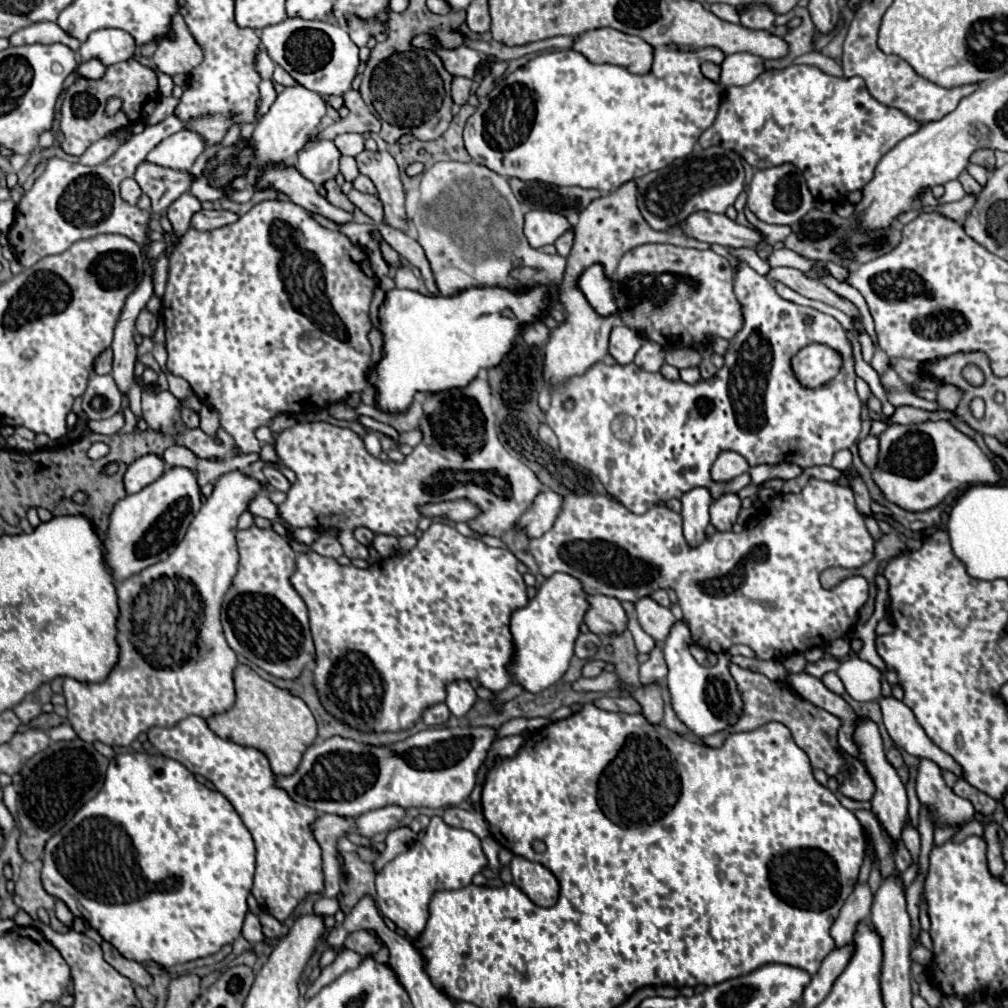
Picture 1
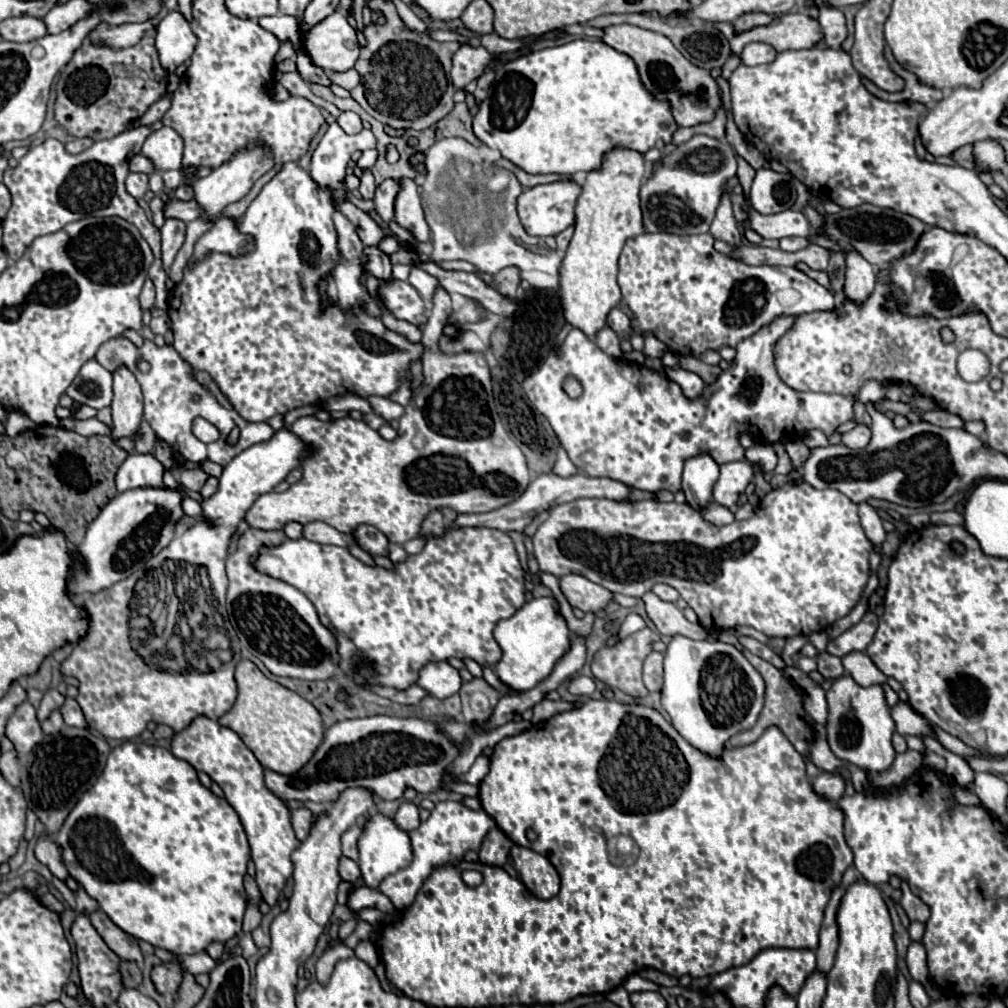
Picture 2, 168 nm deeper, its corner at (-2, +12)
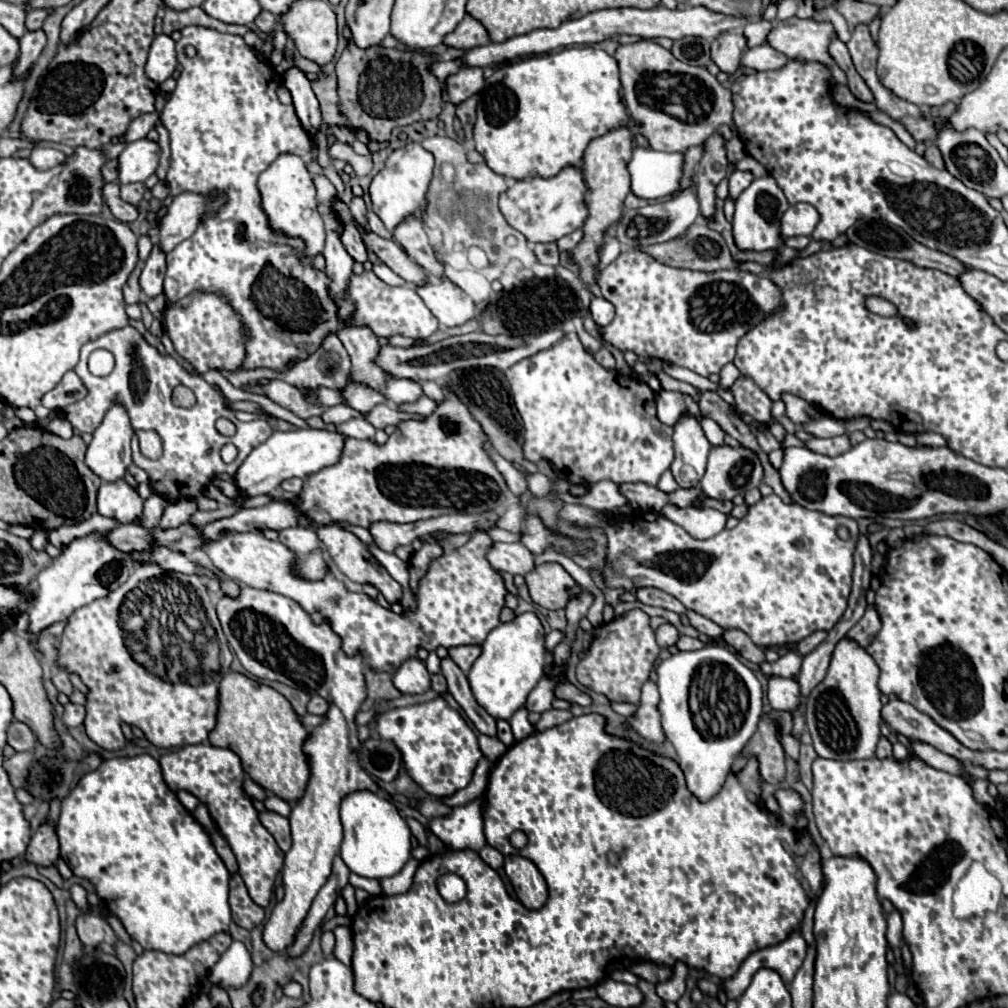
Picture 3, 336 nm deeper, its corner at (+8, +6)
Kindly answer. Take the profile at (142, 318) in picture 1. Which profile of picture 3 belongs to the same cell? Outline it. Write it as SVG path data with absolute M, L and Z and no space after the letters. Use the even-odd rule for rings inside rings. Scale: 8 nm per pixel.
M141 264L131 272L127 284L123 286L123 296L125 296L125 302L127 304L137 304L139 302L139 294L141 294L141 288L139 288L139 272L141 272Z

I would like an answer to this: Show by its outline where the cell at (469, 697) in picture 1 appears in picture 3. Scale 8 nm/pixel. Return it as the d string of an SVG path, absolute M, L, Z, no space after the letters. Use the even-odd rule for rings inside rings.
M409 658L405 660L395 672L393 672L393 684L399 692L403 694L415 694L415 692L425 692L431 688L429 682L429 672L425 664L419 658Z

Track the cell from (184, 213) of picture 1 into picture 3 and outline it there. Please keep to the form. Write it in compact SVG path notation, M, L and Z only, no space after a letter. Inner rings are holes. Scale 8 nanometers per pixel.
M153 246L139 276L139 286L149 300L163 292L163 274L165 274L165 254L157 246Z

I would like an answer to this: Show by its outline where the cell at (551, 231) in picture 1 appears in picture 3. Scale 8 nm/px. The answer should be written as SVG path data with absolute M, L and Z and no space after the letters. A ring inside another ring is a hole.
M565 166L553 178L525 178L517 180L511 188L507 188L499 198L499 210L505 216L507 224L519 230L529 242L557 242L559 238L571 234L581 228L589 216L585 198L589 188L585 184L585 176L581 166Z

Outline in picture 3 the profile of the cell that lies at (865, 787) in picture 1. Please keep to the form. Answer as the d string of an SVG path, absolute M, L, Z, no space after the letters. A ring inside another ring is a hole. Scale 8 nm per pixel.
M779 788L779 790L773 792L773 796L779 802L781 810L785 814L789 814L789 816L797 816L803 810L803 800L801 800L801 796L795 790L783 790L783 788Z

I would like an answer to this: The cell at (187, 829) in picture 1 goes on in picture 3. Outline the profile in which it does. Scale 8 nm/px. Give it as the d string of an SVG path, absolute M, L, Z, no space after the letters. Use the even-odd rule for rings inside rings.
M149 754L103 760L97 770L85 774L69 798L61 802L57 838L61 856L73 874L95 884L103 906L123 922L127 934L143 948L185 954L213 934L229 930L229 872L205 828L179 804L175 792L163 782L159 762Z

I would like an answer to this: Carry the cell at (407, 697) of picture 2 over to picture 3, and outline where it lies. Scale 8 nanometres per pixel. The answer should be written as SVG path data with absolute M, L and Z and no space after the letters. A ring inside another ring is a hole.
M311 696L309 704L307 704L307 712L309 714L325 714L327 712L327 702L321 696Z

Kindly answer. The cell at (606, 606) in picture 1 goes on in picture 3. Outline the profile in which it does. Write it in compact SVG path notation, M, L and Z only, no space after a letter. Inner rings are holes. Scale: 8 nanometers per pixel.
M557 562L535 566L529 574L525 574L525 582L533 602L549 610L565 608L571 594L579 590L577 582Z

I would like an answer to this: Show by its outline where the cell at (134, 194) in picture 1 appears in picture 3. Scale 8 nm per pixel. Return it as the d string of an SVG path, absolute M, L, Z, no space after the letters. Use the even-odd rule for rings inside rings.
M125 184L121 186L121 198L129 204L139 204L145 196L145 184Z

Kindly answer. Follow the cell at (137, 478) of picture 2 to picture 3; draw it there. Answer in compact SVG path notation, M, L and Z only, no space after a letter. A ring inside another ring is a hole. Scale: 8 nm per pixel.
M103 482L97 496L97 512L101 516L113 518L117 524L133 524L141 516L143 500L139 494L125 482Z

